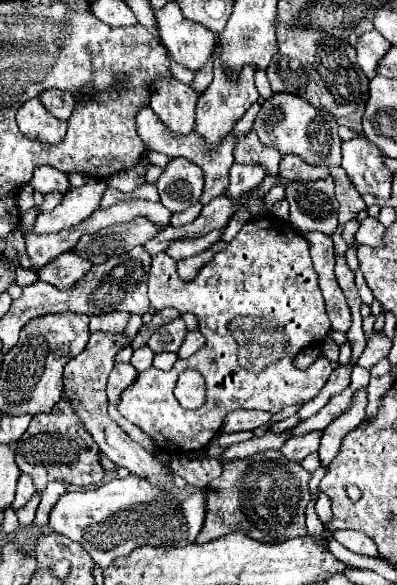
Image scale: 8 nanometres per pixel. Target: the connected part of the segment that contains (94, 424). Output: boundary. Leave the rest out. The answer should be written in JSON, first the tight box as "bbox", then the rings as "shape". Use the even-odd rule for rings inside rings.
{"bbox":[63,332,173,484],"shape":[[[107,332],[91,334],[85,350],[65,364],[65,372],[63,372],[63,400],[71,402],[73,410],[77,412],[79,420],[83,422],[83,428],[91,434],[91,438],[97,442],[99,450],[111,462],[115,462],[117,466],[127,468],[135,476],[145,476],[145,478],[153,480],[153,484],[173,484],[171,482],[171,470],[163,466],[159,454],[151,454],[143,446],[133,442],[107,414],[107,394],[105,394],[107,378],[109,378],[109,374],[113,370],[117,350],[125,348],[127,344],[129,344],[129,340],[123,334],[117,334],[117,336],[111,336]]]}

